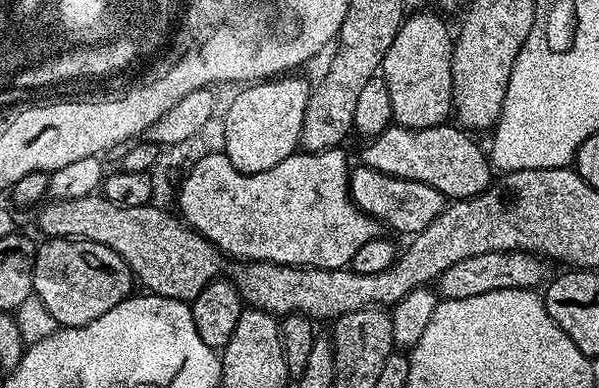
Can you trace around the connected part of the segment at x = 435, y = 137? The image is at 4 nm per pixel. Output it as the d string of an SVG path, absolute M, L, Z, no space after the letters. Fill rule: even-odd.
M451 122L428 128L392 126L364 143L367 145L363 148L362 163L390 176L425 182L425 186L433 186L448 201L468 200L493 183L493 165L488 153L484 149L482 152L466 135L470 136Z

